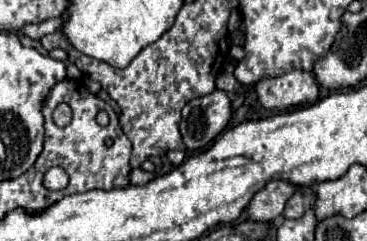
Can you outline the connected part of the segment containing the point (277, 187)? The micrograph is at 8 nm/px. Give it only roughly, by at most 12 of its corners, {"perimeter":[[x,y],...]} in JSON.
{"perimeter":[[271,180],[247,206],[255,222],[271,222],[283,214],[297,186]]}

